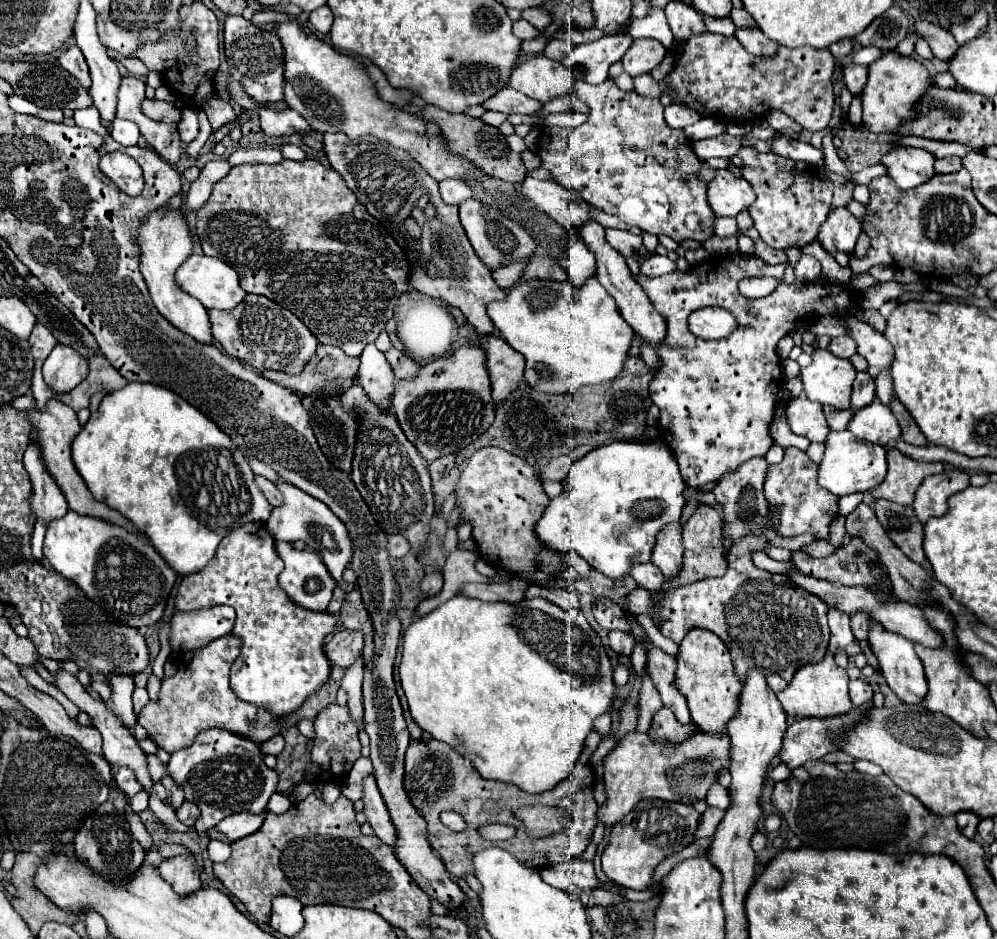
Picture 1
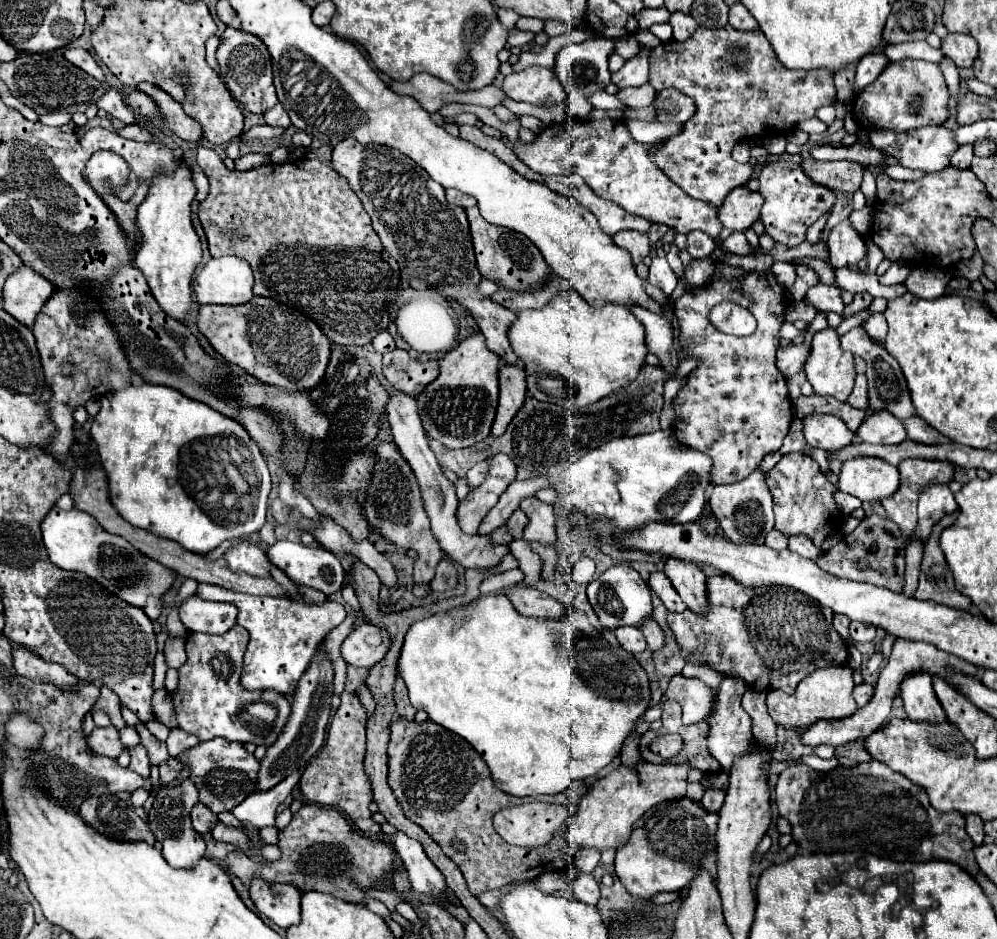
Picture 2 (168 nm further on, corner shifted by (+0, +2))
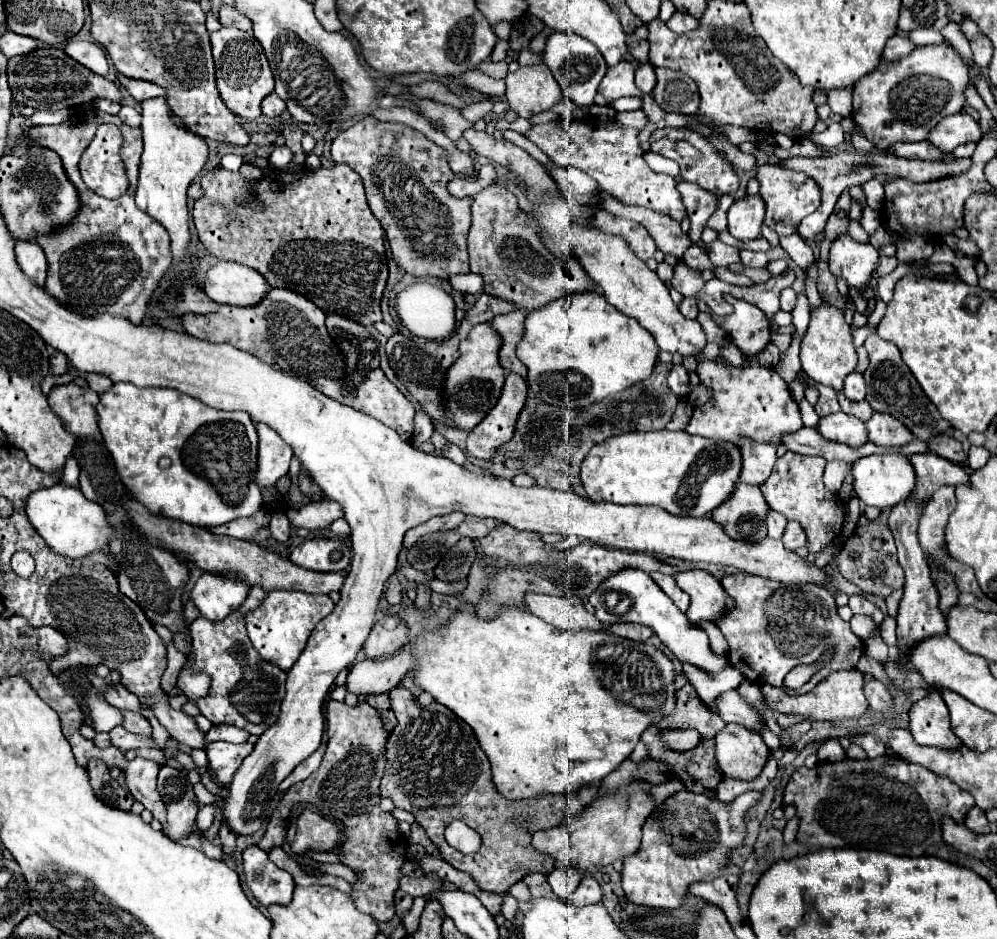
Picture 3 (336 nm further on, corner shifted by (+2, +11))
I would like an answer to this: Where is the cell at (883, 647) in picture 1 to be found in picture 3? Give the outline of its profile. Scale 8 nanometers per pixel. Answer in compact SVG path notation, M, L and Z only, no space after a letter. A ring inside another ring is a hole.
M935 688L927 698L913 704L909 712L909 724L913 740L919 746L933 746L941 750L955 750L963 746L951 730L949 710Z

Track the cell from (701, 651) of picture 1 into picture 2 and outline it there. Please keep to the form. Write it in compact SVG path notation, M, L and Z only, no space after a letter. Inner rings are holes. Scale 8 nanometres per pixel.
M721 675L723 681L719 687L715 687L715 711L711 711L709 723L709 735L707 735L707 747L709 753L721 763L725 771L731 769L731 763L737 755L745 753L753 745L753 733L751 733L751 717L741 707L741 697L747 691L747 683L739 681L737 677Z

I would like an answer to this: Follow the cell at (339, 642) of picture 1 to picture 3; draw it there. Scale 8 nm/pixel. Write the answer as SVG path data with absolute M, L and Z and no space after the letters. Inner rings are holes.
M383 616L371 630L363 650L367 658L381 658L397 652L405 640L409 640L407 634L407 622L397 616Z

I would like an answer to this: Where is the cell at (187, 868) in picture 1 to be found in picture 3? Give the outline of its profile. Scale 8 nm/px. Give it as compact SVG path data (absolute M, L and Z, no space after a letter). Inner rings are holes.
M163 766L159 770L159 792L167 806L167 826L163 826L163 832L171 840L189 836L191 824L195 822L199 810L199 802L195 798L187 772Z

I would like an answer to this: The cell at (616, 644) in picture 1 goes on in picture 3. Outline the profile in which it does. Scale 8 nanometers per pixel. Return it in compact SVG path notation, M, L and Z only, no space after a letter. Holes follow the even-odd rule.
M611 624L607 628L609 632L613 632L615 636L623 636L623 638L629 638L629 640L637 640L637 642L645 642L649 636L653 636L653 630L651 628L645 628L641 624Z

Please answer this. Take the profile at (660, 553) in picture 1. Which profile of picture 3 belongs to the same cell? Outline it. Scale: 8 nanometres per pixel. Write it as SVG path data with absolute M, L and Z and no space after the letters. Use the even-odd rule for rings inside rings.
M689 570L677 574L677 584L691 596L691 606L687 616L691 620L715 622L733 608L733 598L725 594L721 582L707 570Z

